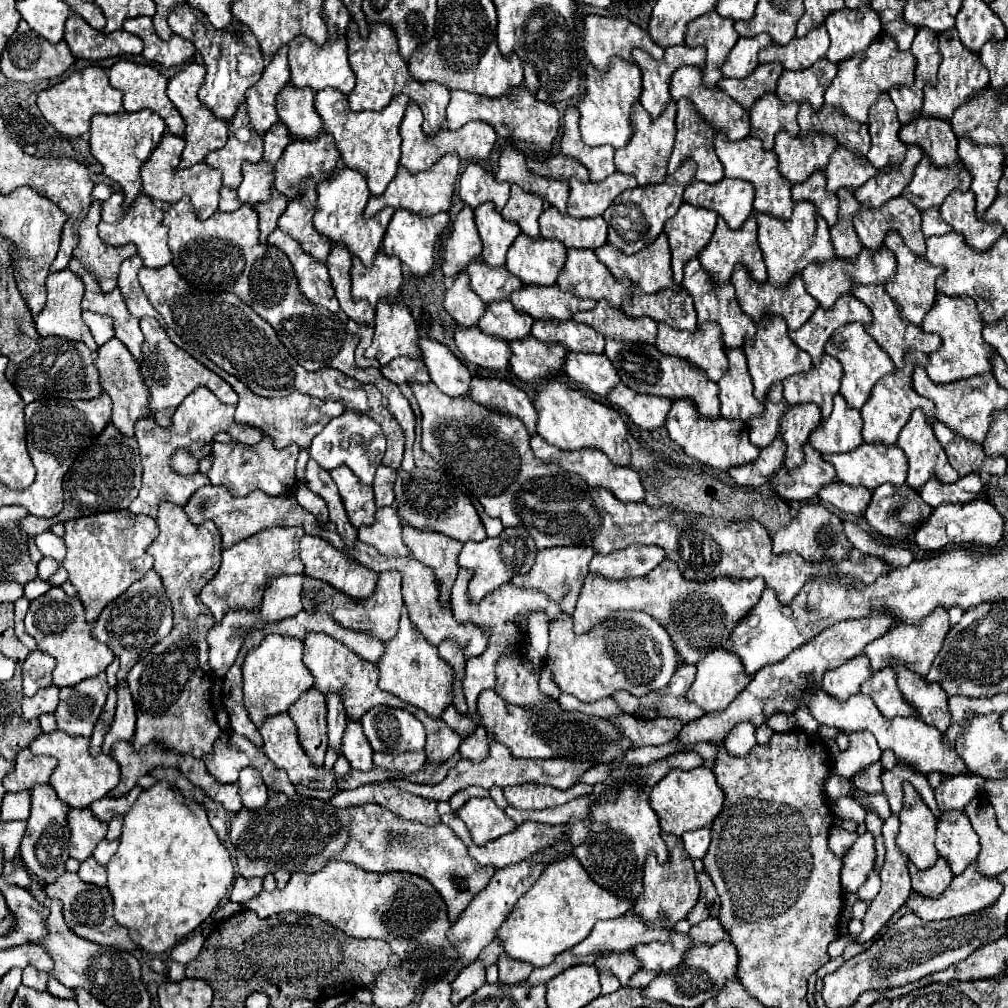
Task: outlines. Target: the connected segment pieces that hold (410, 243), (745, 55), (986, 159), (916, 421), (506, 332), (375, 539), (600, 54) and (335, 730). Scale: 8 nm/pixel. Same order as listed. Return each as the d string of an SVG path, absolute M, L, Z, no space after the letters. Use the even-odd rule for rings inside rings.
M395 210L389 226L387 226L387 234L383 236L383 246L387 254L399 256L401 262L405 266L409 266L409 270L417 276L423 276L431 270L435 258L435 246L441 240L441 236L445 236L449 224L449 214L433 214L433 218L423 218L417 214L411 214L407 210Z
M759 34L755 38L739 38L735 48L731 50L731 54L727 56L725 64L721 66L723 74L727 78L745 78L747 74L751 74L755 70L755 66L759 64L757 60L757 52L765 46L769 46L773 40L767 34Z
M959 138L959 158L963 160L963 164L969 168L973 176L971 190L977 196L977 216L981 218L997 196L997 184L1003 172L1003 158L1005 158L1003 148L1001 146L975 146L975 142L969 142L969 138Z
M917 408L911 412L911 418L899 434L897 446L907 456L907 484L911 488L921 488L933 474L947 484L959 478L959 474L955 474L955 468L947 462L947 454L939 446L939 440L935 438L923 410Z
M491 302L485 308L483 318L479 318L477 326L491 336L499 336L507 342L523 340L531 332L533 318L519 310L513 310L511 302Z
M393 506L379 508L375 524L359 528L359 540L375 546L385 556L409 556L401 540L401 520Z
M595 14L585 16L583 18L583 48L585 48L591 64L599 70L607 70L611 56L619 56L627 62L633 62L633 58L631 58L633 48L643 48L657 60L663 58L663 48L655 46L655 42L651 42L651 36L647 34L647 30L641 30L637 24L633 24L631 20L627 20L623 16L615 16L615 18L605 18L605 16L595 16Z
M331 692L327 696L327 728L329 728L329 746L339 750L341 748L341 738L347 726L347 716L343 710L343 702L339 694Z

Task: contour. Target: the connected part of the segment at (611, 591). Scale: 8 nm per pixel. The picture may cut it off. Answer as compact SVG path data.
M663 560L651 574L647 574L643 578L625 578L625 580L615 582L615 580L609 580L609 578L599 578L599 574L589 574L585 578L585 584L583 584L583 590L579 594L575 614L573 614L573 620L575 620L573 630L575 630L575 634L583 634L583 632L595 628L603 618L611 616L611 612L617 612L617 610L647 612L651 618L655 618L671 634L673 646L675 646L681 662L683 664L697 664L703 656L721 648L723 642L727 642L727 638L731 636L731 630L759 602L759 596L761 596L763 590L765 590L763 578L755 578L755 580L713 578L713 580L707 580L707 582L691 582L691 580L685 580L683 574L679 574L679 568L671 560Z

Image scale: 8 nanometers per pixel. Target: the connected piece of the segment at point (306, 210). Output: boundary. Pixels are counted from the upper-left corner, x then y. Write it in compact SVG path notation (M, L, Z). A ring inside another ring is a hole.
M307 178L305 192L289 202L283 216L279 218L279 228L293 236L303 246L303 250L309 252L313 258L325 262L331 250L331 242L327 242L327 238L323 238L323 234L319 234L313 226L315 202L317 202L315 180Z

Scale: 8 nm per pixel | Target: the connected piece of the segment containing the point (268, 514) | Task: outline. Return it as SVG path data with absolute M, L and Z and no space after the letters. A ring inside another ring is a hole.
M203 486L199 488L191 500L187 502L187 506L183 506L183 510L187 512L187 516L191 518L191 522L201 524L203 520L213 520L215 526L219 528L221 536L223 536L223 548L231 548L233 544L237 544L239 540L245 540L265 528L273 528L273 526L303 526L307 534L319 534L321 538L325 538L327 542L331 542L337 550L345 550L345 542L341 540L341 536L337 534L337 530L333 526L319 526L319 520L303 510L297 502L295 496L287 494L287 496L267 496L259 490L251 492L245 498L235 498L231 496L231 492L223 486Z

